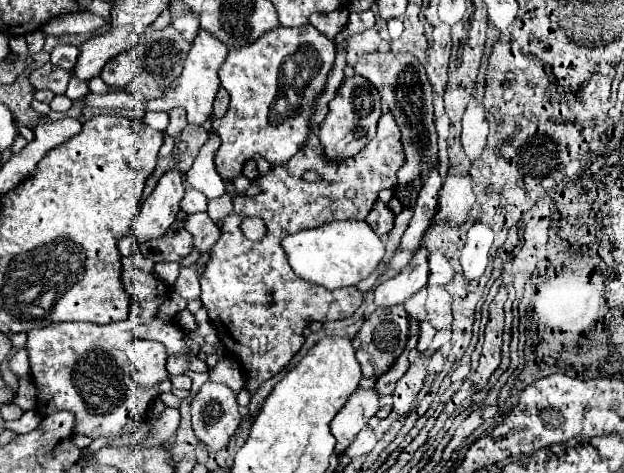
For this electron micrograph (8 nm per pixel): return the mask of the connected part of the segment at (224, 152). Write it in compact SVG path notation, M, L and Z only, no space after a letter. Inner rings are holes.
M312 25L302 27L276 27L270 33L264 33L254 45L246 45L244 49L230 49L222 69L220 69L220 83L230 95L230 105L224 117L214 119L212 127L216 135L222 139L220 149L214 155L216 171L222 179L234 179L242 173L244 161L254 157L254 153L262 155L268 163L276 165L288 161L306 141L308 135L308 115L312 113L314 97L322 91L326 83L326 75L334 65L336 45L326 35L322 35ZM282 97L292 109L282 109Z

